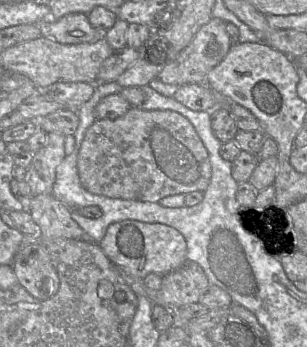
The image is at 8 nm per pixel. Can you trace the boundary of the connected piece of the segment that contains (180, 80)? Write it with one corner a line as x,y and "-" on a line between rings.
212,18
198,29
189,44
178,53
174,60
164,65
157,79
165,84
176,86
191,83
205,84
208,72
225,58
232,44
226,31
226,22
219,18

